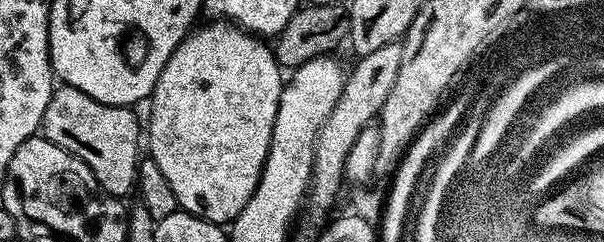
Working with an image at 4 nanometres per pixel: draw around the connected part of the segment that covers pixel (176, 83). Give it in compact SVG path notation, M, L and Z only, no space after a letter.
M218 19L207 24L211 25L201 26L202 24L200 24L194 31L188 33L184 41L173 51L169 63L165 63L165 67L155 84L155 90L151 92L149 98L151 118L148 121L146 118L145 121L145 145L146 148L147 145L151 148L148 149L149 155L157 163L157 167L161 167L165 179L169 179L169 187L173 187L173 195L179 200L179 209L206 221L212 221L214 225L226 226L235 220L235 216L245 207L245 203L249 203L249 199L261 179L263 164L269 155L269 143L273 135L273 123L277 119L277 107L285 84L285 73L279 60L275 58L274 48L266 40L239 28L238 25Z

